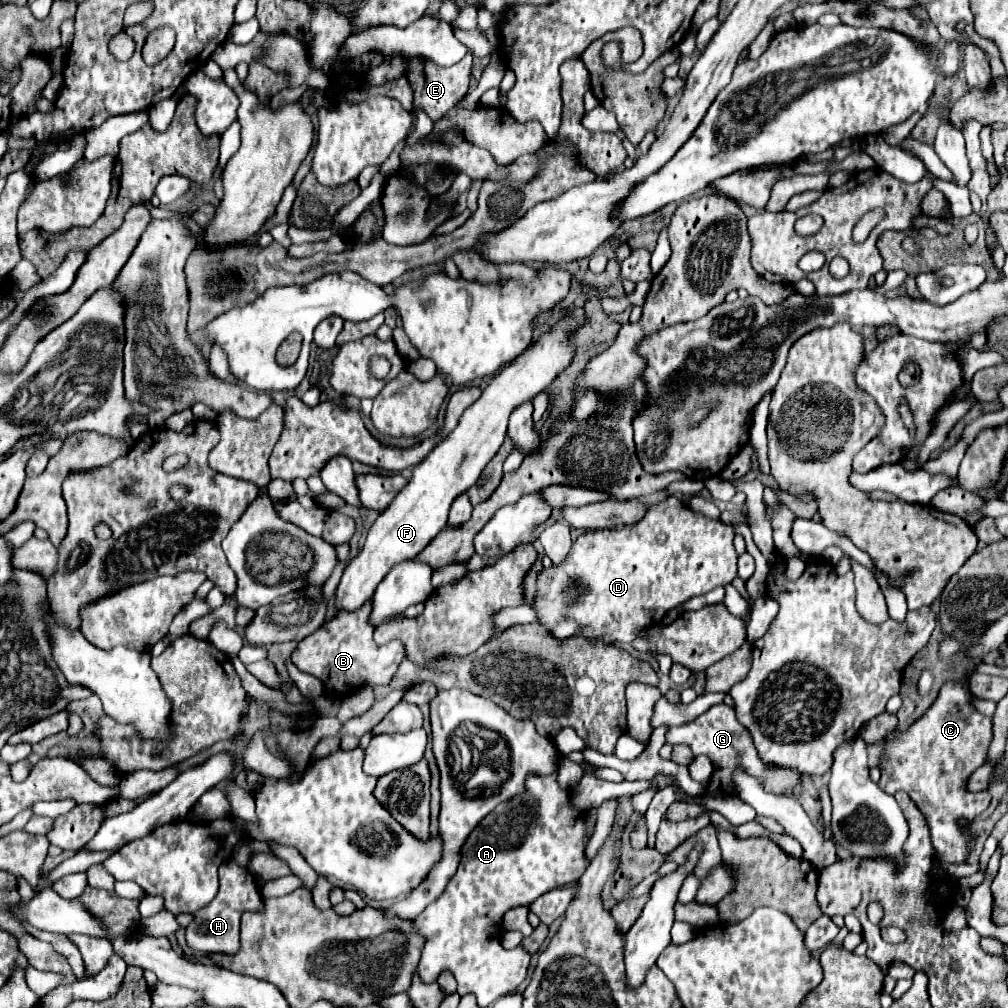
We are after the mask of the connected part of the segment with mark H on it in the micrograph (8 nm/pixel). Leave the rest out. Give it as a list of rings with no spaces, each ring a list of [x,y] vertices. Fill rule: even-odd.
[[[222,863],[220,867],[220,889],[212,903],[194,915],[194,921],[186,927],[186,941],[192,951],[214,951],[214,953],[236,953],[240,949],[240,917],[246,911],[262,911],[264,901],[258,895],[258,885],[248,871],[228,867],[238,867],[236,863]]]

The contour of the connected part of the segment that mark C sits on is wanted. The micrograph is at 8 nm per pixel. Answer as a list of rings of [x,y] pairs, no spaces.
[[[962,681],[946,683],[934,705],[910,729],[904,733],[896,731],[886,739],[886,759],[882,761],[882,779],[878,785],[890,795],[906,791],[912,797],[928,821],[932,847],[940,861],[960,863],[974,845],[970,837],[962,835],[956,819],[966,817],[972,821],[990,803],[990,793],[966,791],[966,779],[974,769],[984,765],[990,739],[990,717],[980,715],[970,705],[970,691],[962,687]]]

